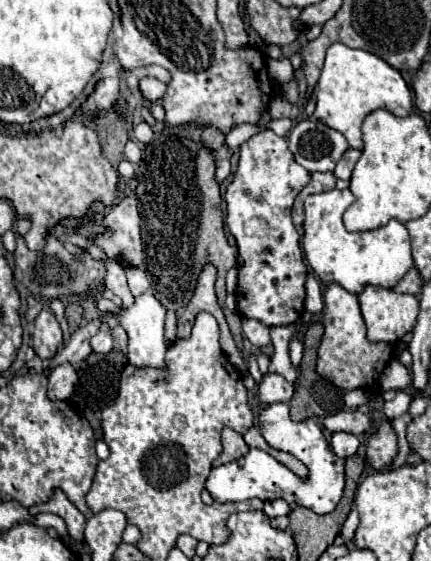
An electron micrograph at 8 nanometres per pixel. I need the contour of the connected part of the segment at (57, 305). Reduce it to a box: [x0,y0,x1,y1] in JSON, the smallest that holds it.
[50,299,72,345]

